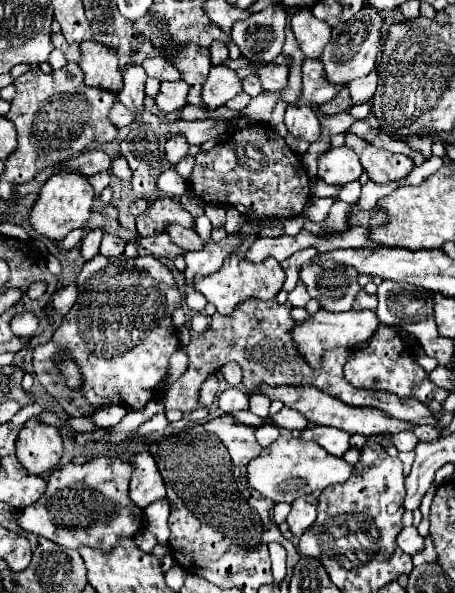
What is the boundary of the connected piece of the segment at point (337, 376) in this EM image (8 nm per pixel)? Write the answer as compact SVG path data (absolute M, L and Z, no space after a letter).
M247 299L235 307L235 311L227 317L221 313L215 313L209 321L209 327L203 337L192 338L184 350L189 357L189 367L179 377L165 395L165 409L181 409L183 413L191 413L199 407L199 387L205 381L207 373L217 371L229 361L237 361L243 369L243 385L245 389L253 389L255 385L267 381L271 385L301 385L307 383L323 393L329 393L337 397L339 401L351 405L351 407L375 407L387 413L389 417L409 421L413 425L435 425L437 419L431 417L429 409L425 405L419 405L419 401L399 401L399 397L391 397L391 393L367 393L365 389L355 389L353 385L347 385L343 381L343 359L351 357L349 349L333 349L331 353L325 353L323 367L311 369L309 365L303 365L303 359L299 353L295 353L295 347L289 339L289 329L293 323L291 317L291 305L279 305L273 299L261 301L261 299Z

